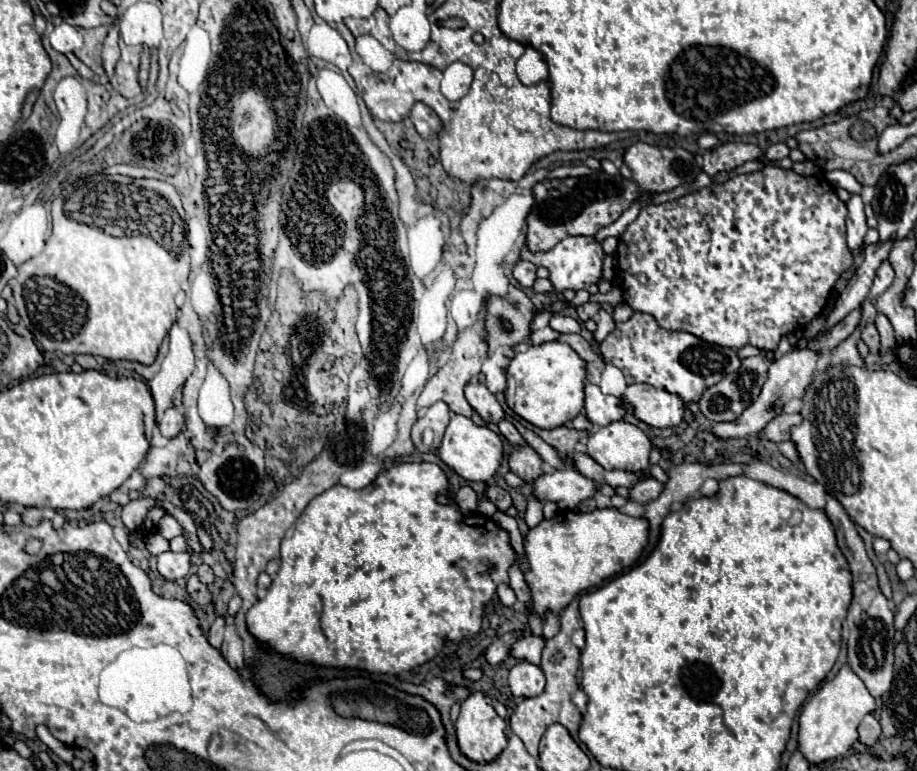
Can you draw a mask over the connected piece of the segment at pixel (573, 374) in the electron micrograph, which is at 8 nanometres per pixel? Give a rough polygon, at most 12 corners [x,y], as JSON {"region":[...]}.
{"region":[[546,342],[508,366],[506,404],[538,428],[584,406],[584,360]]}

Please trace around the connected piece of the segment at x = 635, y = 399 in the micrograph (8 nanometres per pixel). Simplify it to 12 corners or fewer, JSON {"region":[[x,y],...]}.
{"region":[[650,384],[622,394],[632,414],[654,428],[676,428],[684,404]]}

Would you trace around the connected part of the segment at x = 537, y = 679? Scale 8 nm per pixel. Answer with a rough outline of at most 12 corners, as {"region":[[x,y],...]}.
{"region":[[520,662],[508,686],[516,698],[536,698],[546,686],[538,666]]}

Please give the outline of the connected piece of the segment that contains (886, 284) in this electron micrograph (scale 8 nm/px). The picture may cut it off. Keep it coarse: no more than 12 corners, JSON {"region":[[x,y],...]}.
{"region":[[888,260],[880,264],[870,288],[872,296],[892,286],[894,270]]}

